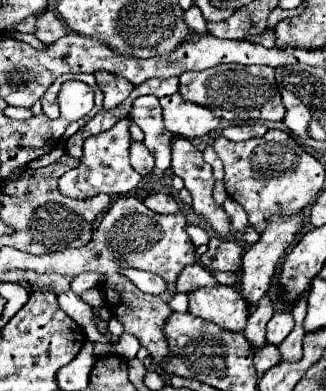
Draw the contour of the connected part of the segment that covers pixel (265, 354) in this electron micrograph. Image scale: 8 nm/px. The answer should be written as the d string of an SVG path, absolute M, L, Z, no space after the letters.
M265 343L263 347L255 347L253 355L255 355L255 369L259 375L263 375L267 369L271 369L273 365L277 365L281 361L279 347L273 343Z

